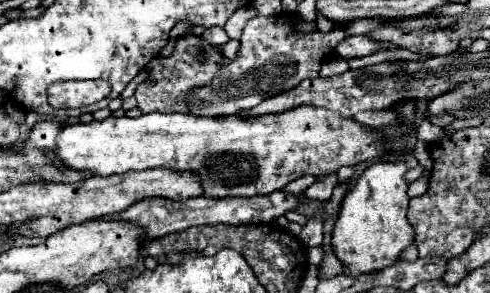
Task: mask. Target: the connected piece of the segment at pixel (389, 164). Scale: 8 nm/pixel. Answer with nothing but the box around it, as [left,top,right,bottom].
[332,148,418,276]

